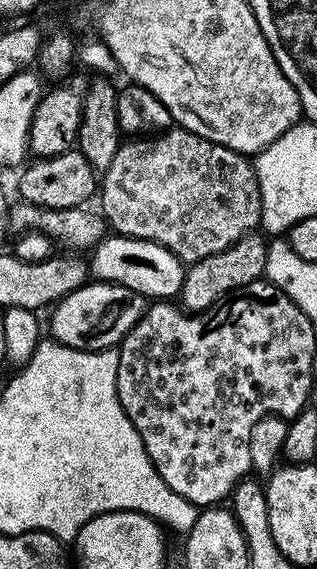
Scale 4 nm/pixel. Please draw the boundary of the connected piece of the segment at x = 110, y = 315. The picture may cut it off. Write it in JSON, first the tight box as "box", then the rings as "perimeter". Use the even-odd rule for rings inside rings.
{"box":[50,281,148,351],"perimeter":[[[88,281],[80,289],[68,293],[53,304],[50,331],[53,342],[62,343],[77,351],[109,351],[117,348],[146,311],[148,300],[124,285]]]}

